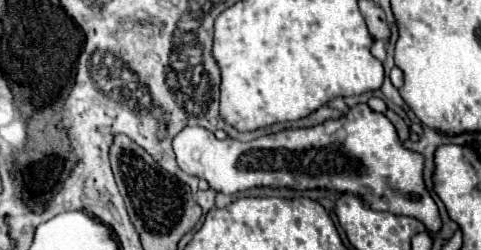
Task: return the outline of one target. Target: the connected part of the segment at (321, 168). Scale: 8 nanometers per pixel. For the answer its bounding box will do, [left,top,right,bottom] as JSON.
[172,103,440,231]

